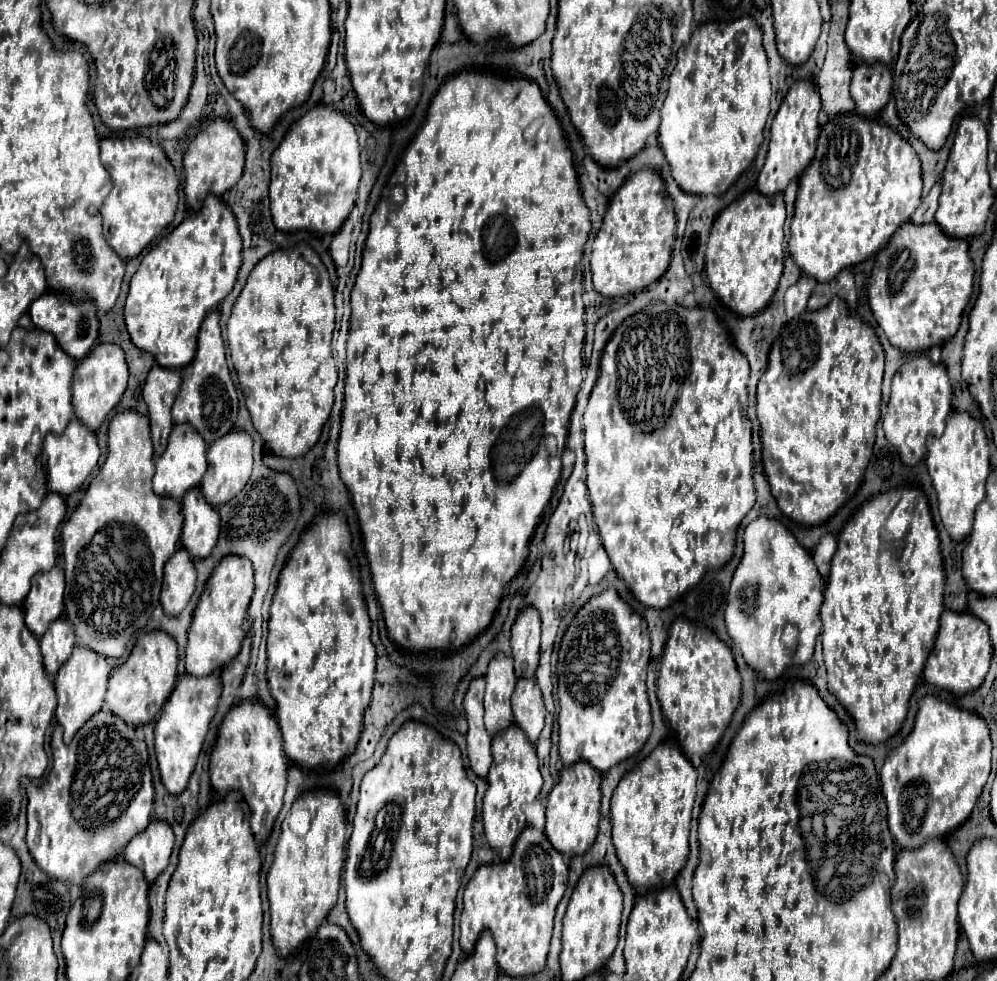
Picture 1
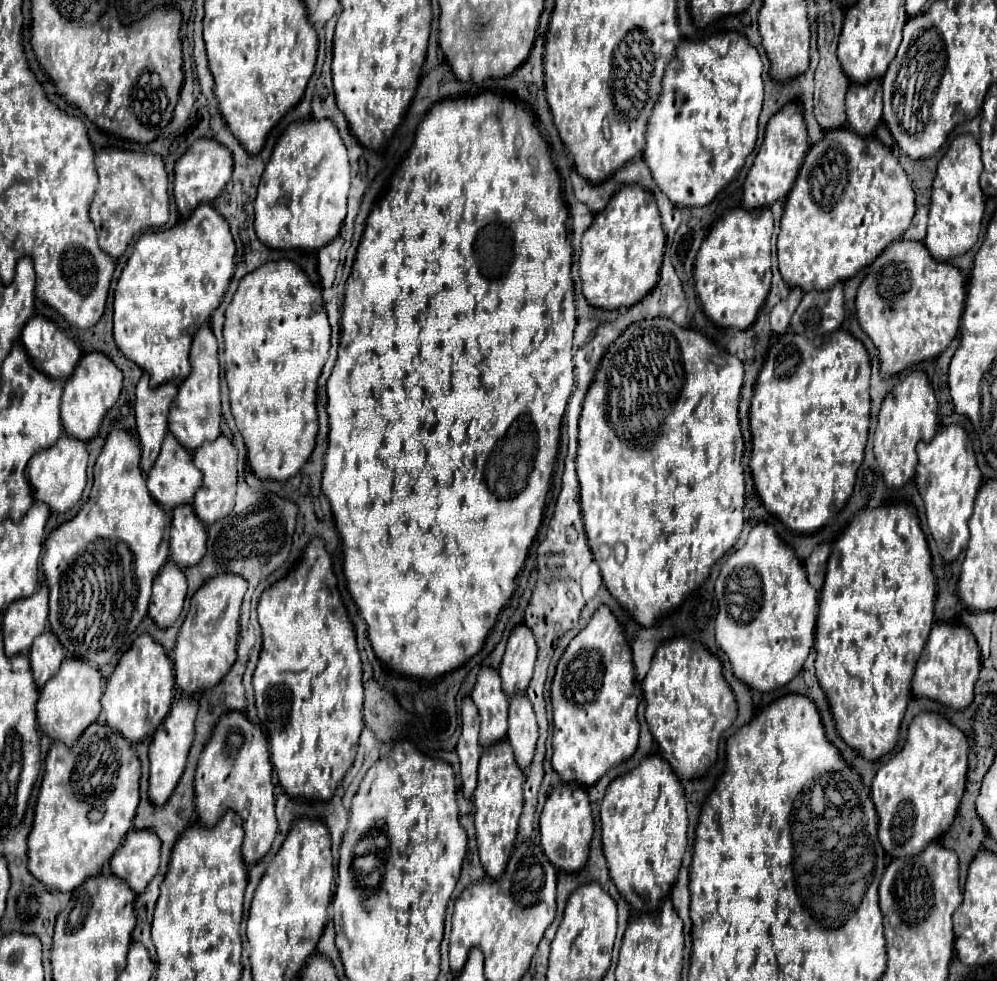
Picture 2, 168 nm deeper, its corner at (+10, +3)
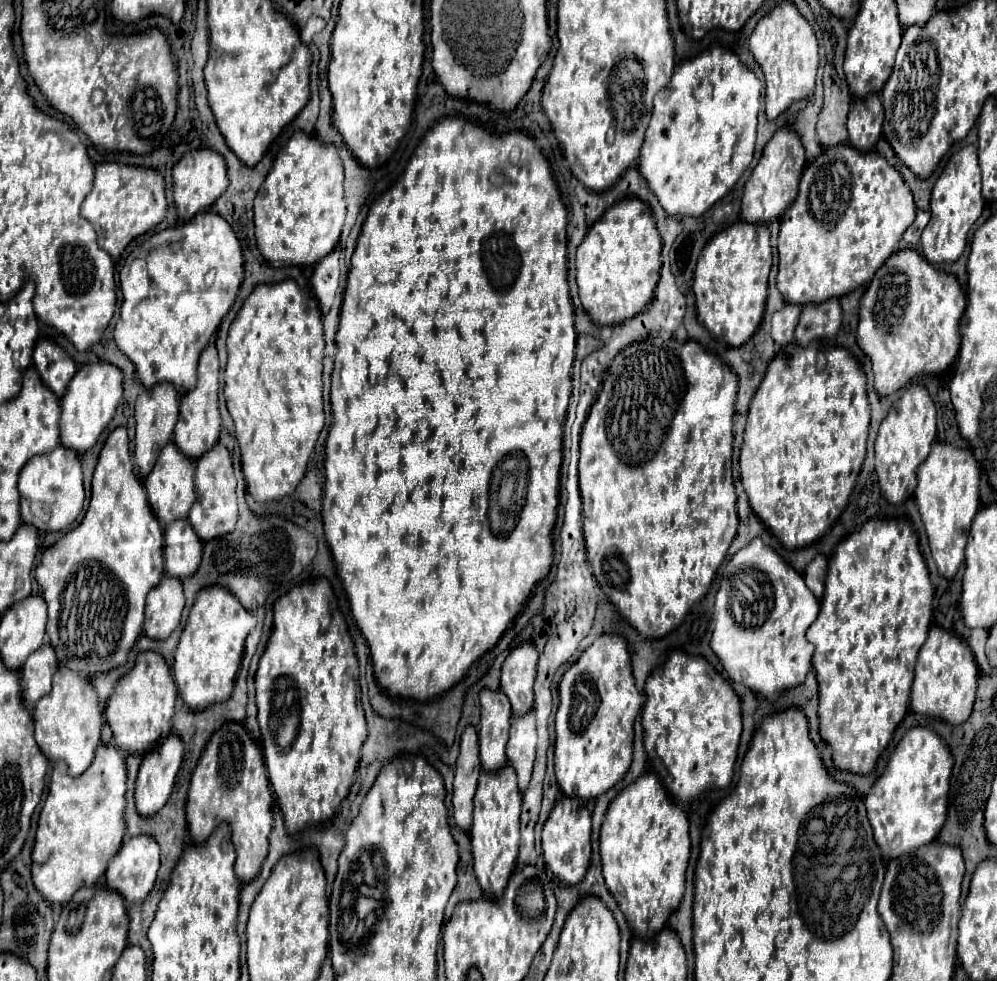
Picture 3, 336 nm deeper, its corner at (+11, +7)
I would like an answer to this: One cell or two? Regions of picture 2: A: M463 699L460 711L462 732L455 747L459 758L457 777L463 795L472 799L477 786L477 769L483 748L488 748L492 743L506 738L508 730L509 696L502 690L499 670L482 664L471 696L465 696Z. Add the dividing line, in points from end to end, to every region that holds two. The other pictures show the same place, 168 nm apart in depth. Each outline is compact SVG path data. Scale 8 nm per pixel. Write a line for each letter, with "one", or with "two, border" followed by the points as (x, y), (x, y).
A: two, border (471, 696), (479, 716), (478, 739), (483, 747)

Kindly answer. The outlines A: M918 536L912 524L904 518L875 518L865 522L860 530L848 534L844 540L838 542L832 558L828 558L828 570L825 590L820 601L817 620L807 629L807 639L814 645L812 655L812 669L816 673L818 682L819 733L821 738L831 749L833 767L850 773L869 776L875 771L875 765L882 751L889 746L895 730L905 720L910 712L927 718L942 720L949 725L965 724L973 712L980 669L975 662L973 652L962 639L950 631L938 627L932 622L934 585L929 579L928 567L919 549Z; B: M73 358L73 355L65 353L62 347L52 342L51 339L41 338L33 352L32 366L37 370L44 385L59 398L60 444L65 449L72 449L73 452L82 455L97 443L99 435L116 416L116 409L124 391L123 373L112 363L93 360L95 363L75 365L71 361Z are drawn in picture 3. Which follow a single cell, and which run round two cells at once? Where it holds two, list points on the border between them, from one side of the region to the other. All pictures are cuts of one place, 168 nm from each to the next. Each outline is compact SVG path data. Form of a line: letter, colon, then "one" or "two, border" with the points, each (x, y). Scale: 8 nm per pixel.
A: two, border (933, 623), (928, 628), (927, 635), (916, 657), (913, 680), (909, 689), (910, 711)
B: two, border (79, 365), (68, 383), (60, 400)

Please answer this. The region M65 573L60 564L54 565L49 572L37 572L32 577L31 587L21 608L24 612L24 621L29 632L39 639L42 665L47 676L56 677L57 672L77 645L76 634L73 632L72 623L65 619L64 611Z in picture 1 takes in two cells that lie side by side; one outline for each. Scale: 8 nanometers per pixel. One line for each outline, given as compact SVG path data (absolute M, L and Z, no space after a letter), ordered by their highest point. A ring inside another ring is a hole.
M60 564L54 565L49 572L37 572L32 577L21 608L26 626L36 639L45 636L51 623L65 617L64 592L65 573Z
M65 617L51 623L45 636L39 639L42 665L47 676L56 677L63 664L70 659L75 645L77 638L72 623Z

